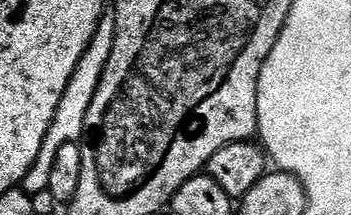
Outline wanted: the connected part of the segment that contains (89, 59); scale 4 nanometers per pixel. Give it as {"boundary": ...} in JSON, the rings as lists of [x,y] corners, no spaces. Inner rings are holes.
{"boundary":[[[104,18],[99,21],[99,29],[93,34],[81,62],[75,67],[75,73],[69,78],[69,86],[65,86],[65,94],[57,106],[57,114],[45,134],[45,142],[41,146],[41,154],[37,154],[37,162],[25,174],[21,185],[22,191],[28,194],[47,191],[49,174],[53,172],[53,161],[57,158],[61,146],[82,141],[85,114],[89,114],[89,106],[93,102],[93,94],[97,94],[97,86],[101,82],[101,74],[109,62],[109,54],[113,54],[113,38],[115,37],[114,19]]]}

